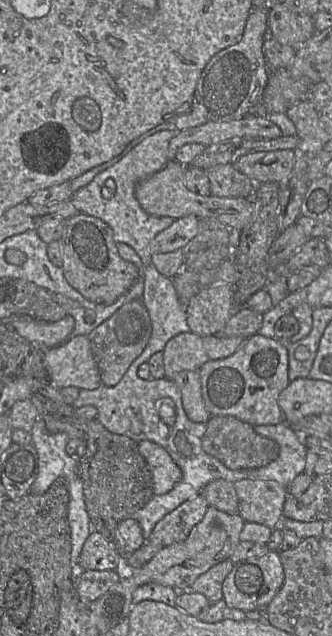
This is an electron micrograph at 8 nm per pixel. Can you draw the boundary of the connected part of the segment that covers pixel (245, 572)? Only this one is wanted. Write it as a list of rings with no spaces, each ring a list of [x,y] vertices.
[[[267,551],[266,553],[264,553],[261,556],[247,558],[247,559],[239,561],[233,565],[232,570],[227,575],[227,577],[225,578],[225,580],[222,584],[223,599],[226,602],[226,604],[228,605],[228,607],[230,607],[230,608],[236,608],[236,609],[242,610],[244,612],[249,612],[249,611],[253,611],[253,610],[262,610],[264,613],[264,616],[265,616],[265,609],[267,608],[269,603],[273,600],[273,598],[278,593],[278,591],[281,589],[281,587],[283,586],[283,583],[284,583],[284,569],[283,569],[281,559],[279,557],[279,552],[278,551]]]

